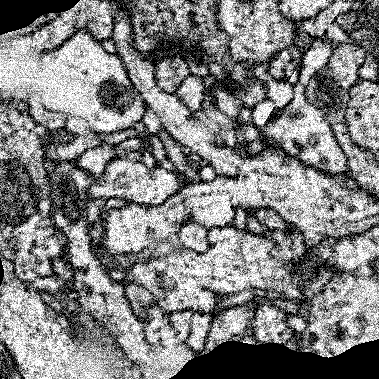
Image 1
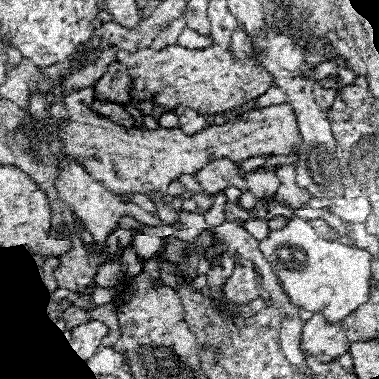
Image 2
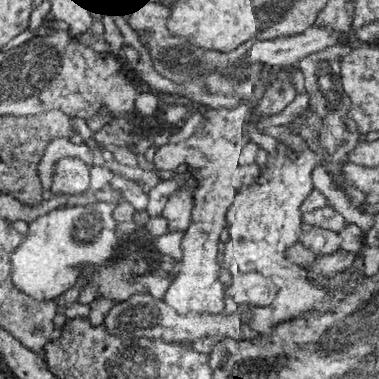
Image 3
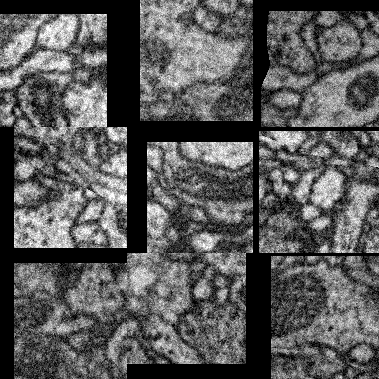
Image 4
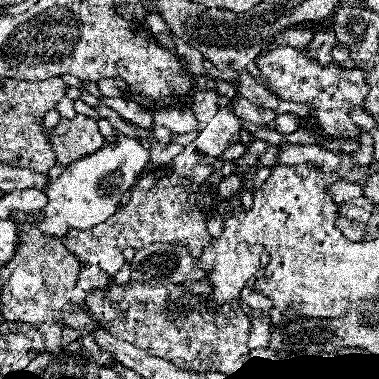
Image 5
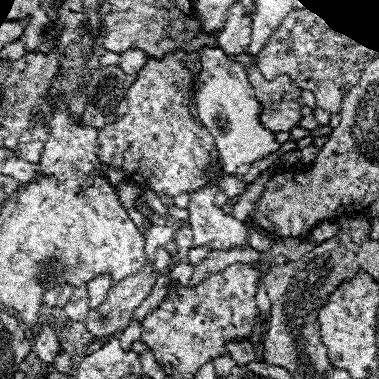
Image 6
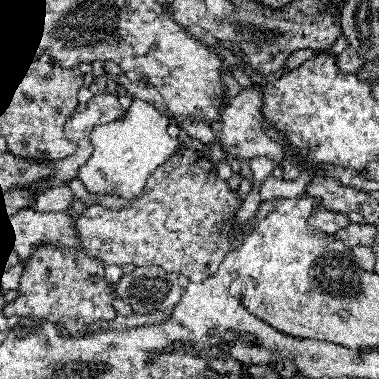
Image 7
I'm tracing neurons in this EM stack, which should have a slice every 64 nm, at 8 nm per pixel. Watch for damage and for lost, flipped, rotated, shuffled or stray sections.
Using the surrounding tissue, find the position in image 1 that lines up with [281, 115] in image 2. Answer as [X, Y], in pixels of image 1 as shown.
[105, 244]

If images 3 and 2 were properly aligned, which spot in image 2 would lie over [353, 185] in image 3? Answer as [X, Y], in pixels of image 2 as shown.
[155, 7]

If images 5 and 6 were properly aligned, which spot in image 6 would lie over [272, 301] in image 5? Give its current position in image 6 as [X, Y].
[27, 186]

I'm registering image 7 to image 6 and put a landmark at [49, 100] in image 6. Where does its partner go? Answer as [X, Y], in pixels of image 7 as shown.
[180, 339]

